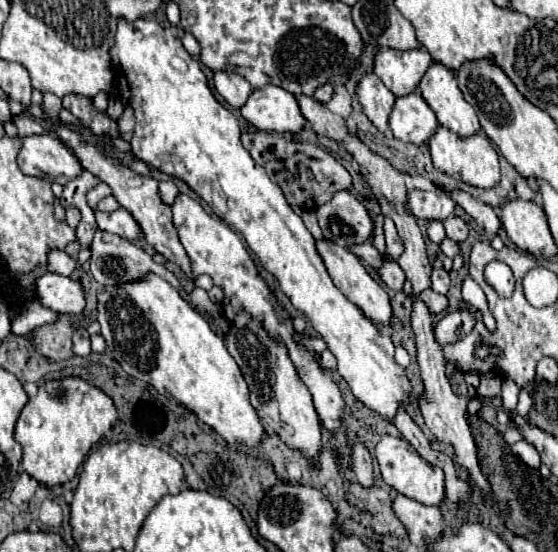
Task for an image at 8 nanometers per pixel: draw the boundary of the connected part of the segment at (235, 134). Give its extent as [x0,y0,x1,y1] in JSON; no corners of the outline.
[110,17,412,423]

